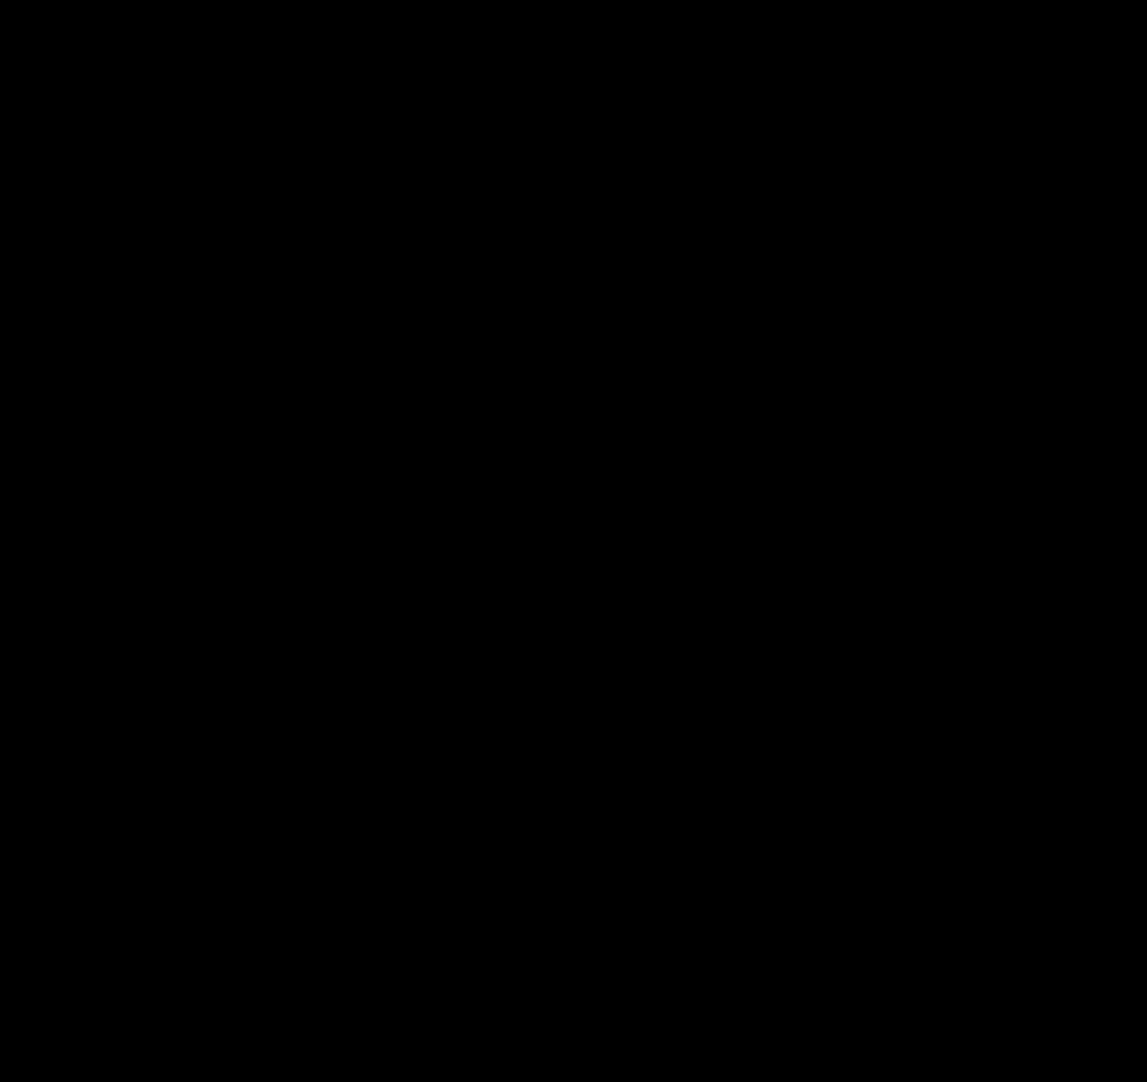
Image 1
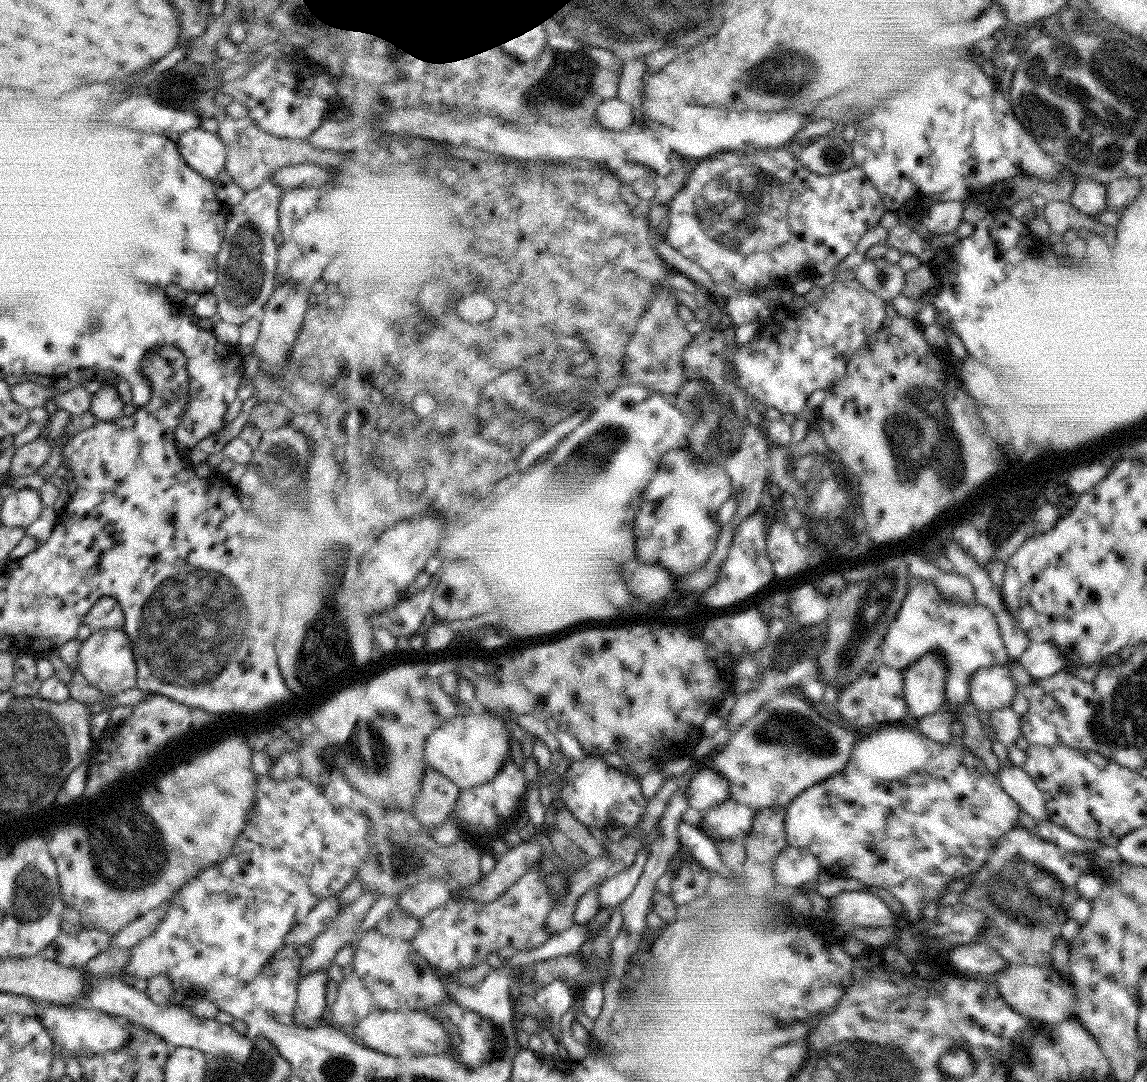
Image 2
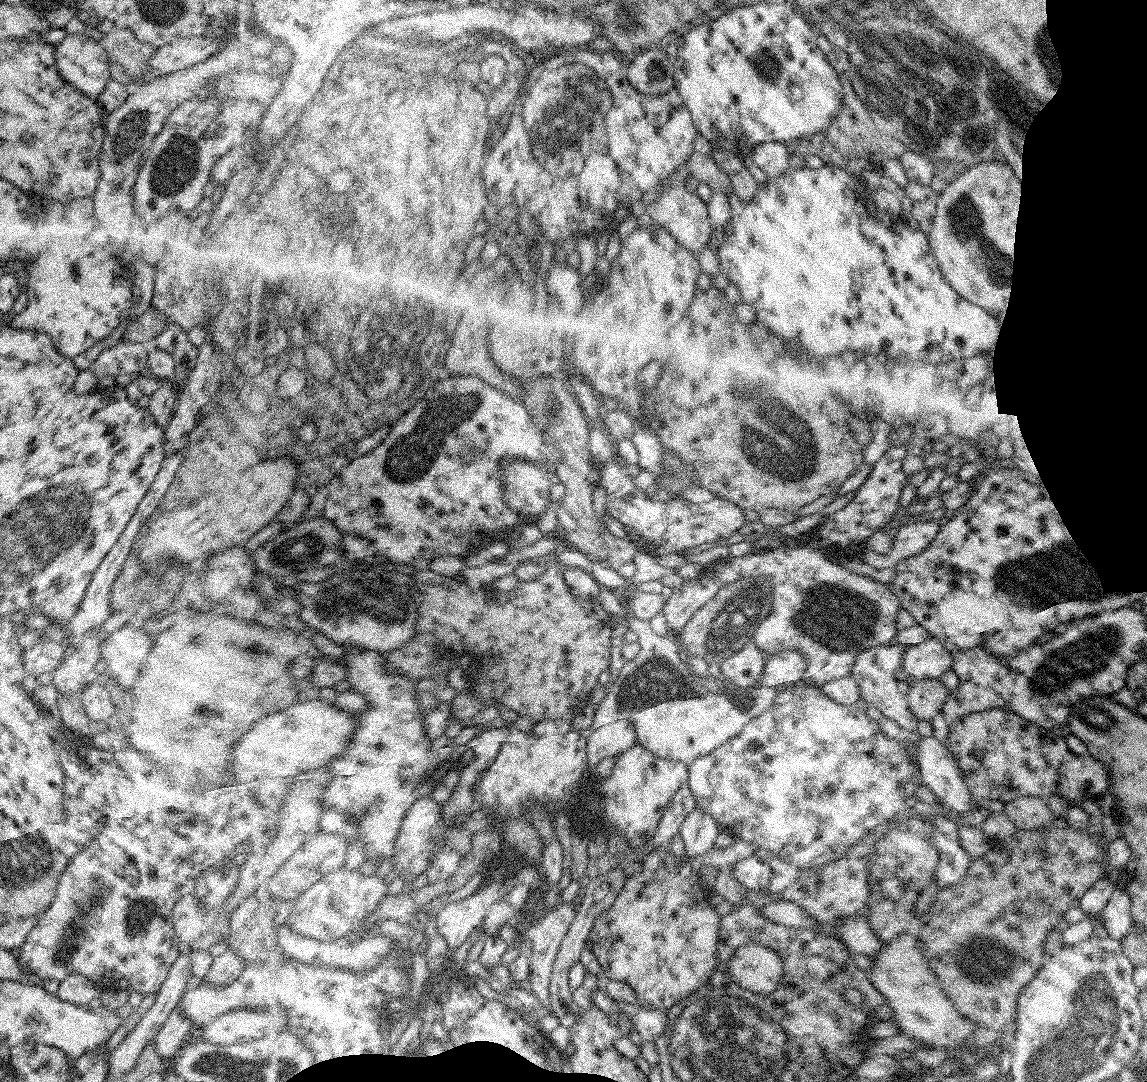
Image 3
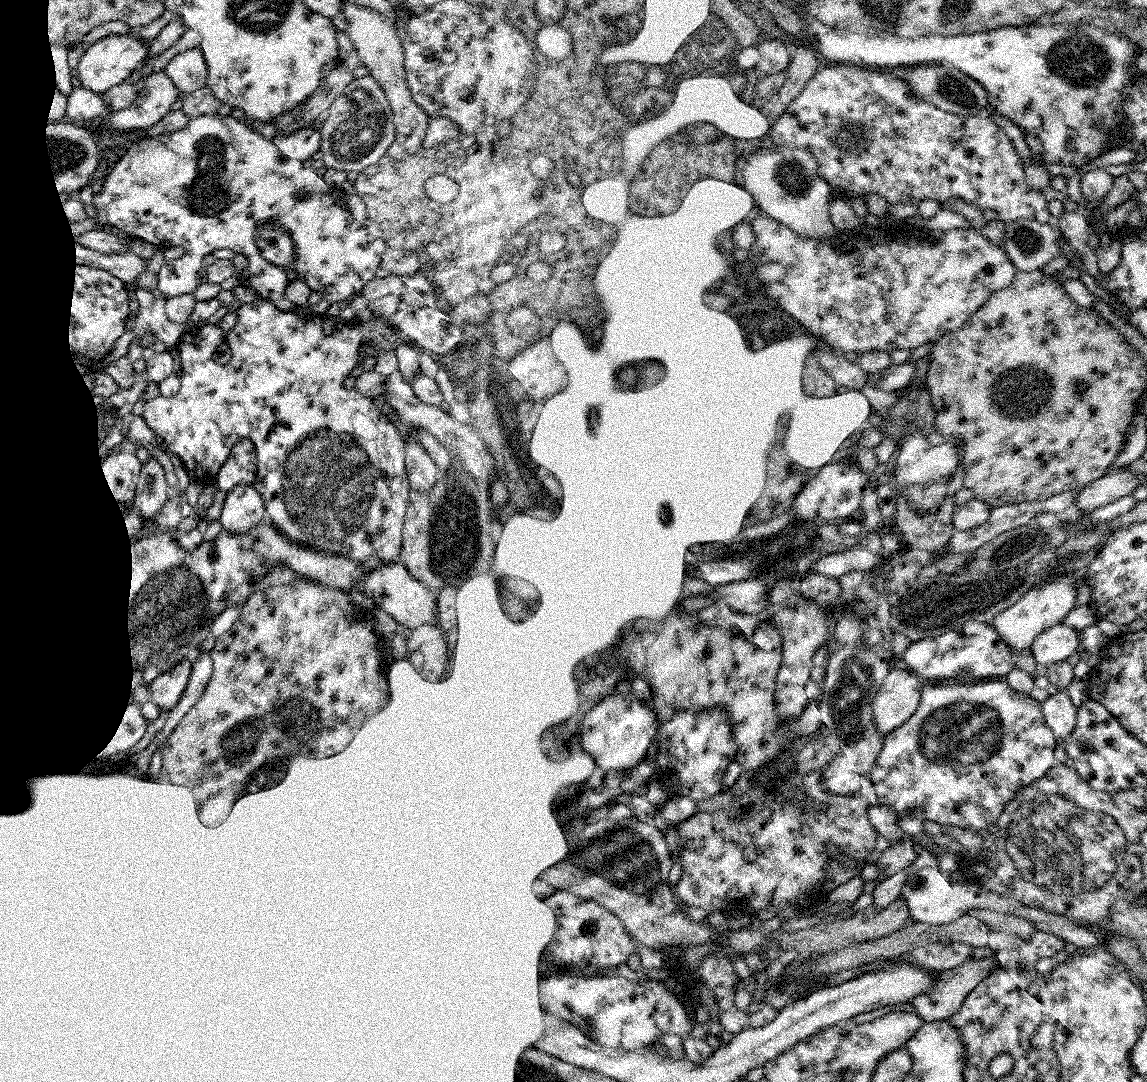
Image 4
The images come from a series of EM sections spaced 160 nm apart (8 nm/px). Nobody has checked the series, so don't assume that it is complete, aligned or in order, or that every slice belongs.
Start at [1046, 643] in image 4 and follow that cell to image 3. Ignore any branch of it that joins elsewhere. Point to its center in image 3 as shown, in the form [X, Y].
[928, 661]

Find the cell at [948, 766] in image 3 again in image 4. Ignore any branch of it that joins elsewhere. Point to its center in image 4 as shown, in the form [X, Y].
[1060, 713]

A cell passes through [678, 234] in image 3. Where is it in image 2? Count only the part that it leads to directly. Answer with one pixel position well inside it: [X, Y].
[887, 280]

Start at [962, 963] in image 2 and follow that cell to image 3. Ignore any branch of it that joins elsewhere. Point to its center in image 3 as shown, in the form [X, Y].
[861, 938]

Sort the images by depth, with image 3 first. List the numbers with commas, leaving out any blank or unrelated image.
3, 2, 4

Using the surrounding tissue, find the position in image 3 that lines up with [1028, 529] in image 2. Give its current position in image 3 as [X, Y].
[922, 535]

